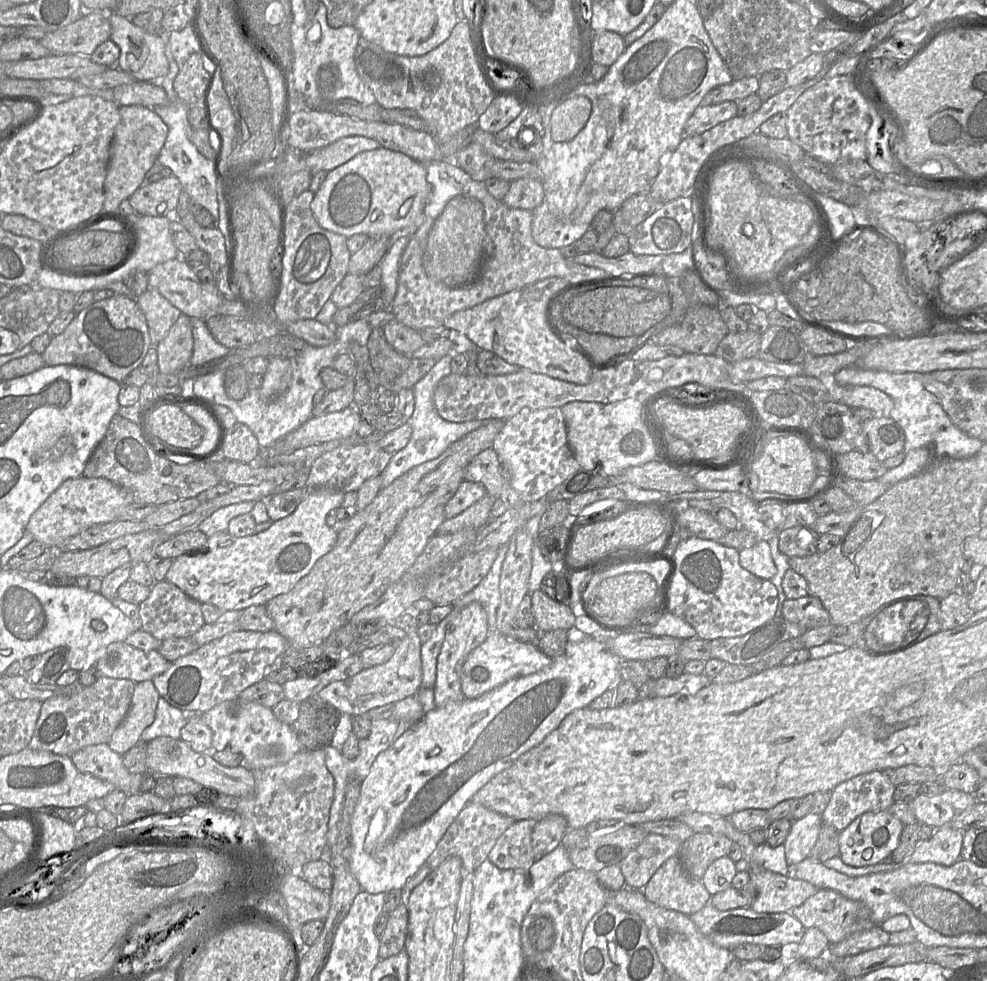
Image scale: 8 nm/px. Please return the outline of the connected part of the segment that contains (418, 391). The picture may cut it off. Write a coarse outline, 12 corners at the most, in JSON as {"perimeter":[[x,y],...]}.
{"perimeter":[[449,354],[414,385],[412,434],[379,475],[382,488],[487,422],[450,422],[433,401]]}

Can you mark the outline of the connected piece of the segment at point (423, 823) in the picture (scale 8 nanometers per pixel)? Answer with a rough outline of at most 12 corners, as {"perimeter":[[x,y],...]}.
{"perimeter":[[601,641],[425,713],[351,820],[362,890],[403,890],[475,793],[622,681]]}

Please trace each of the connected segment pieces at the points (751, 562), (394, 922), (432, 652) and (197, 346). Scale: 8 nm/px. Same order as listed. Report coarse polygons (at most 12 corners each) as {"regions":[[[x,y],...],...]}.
{"regions":[[[767,541],[739,551],[739,564],[763,580],[777,573]],[[400,904],[379,936],[380,959],[404,949],[408,909]],[[454,611],[421,645],[420,689],[435,686],[437,658]],[[190,318],[194,339],[190,364],[227,355],[229,348],[210,333],[206,322]]]}

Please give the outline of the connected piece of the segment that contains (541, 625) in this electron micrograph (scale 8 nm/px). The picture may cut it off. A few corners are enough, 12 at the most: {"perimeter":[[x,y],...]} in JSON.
{"perimeter":[[542,591],[531,594],[538,631],[569,631],[570,607]]}

